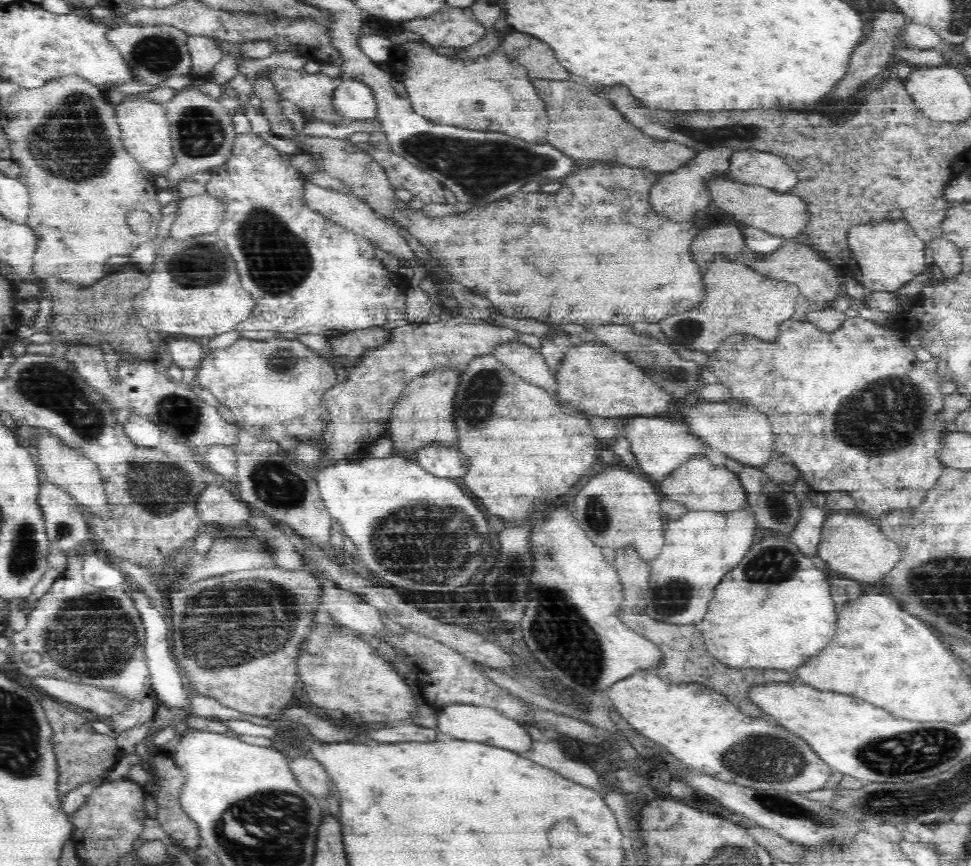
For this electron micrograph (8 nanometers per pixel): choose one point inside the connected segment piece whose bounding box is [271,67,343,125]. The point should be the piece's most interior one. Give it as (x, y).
(311, 93)

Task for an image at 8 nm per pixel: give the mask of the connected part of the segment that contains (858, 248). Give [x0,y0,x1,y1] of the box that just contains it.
[847,220,926,290]

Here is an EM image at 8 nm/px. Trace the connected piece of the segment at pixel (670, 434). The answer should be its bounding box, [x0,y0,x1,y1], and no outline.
[621,415,707,481]

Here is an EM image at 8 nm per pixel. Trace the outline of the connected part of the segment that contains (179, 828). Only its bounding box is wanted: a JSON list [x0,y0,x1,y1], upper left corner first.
[152,753,201,849]

